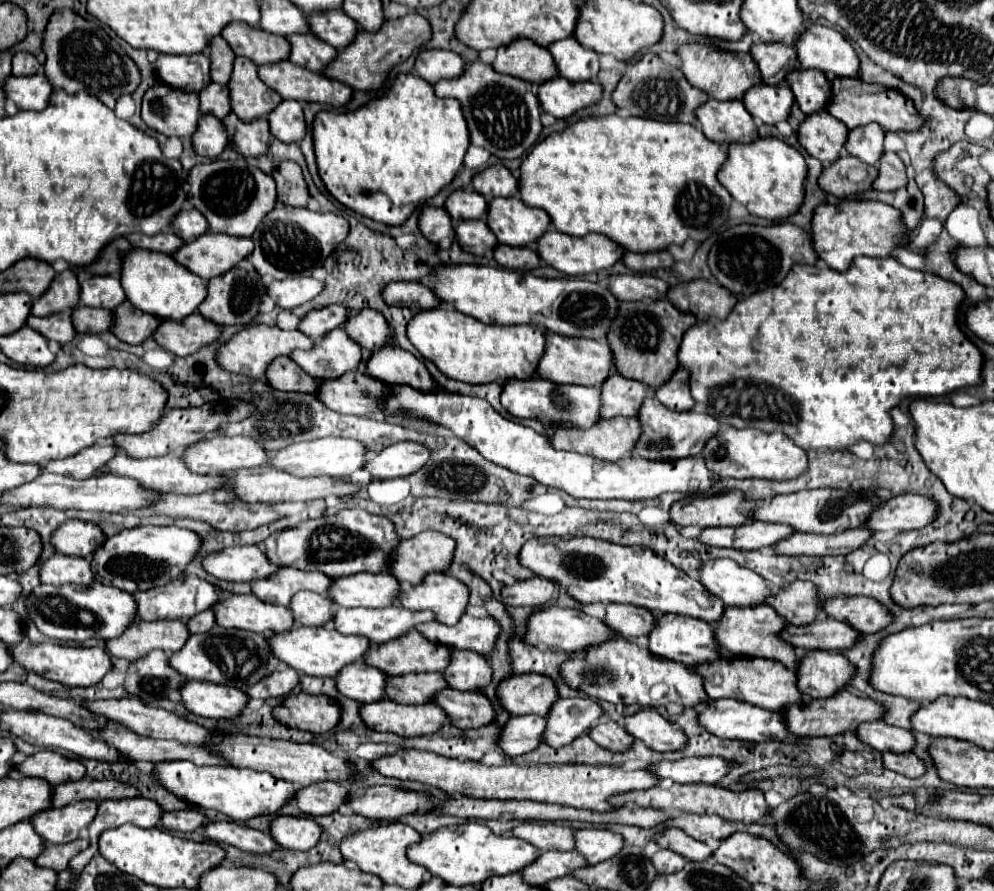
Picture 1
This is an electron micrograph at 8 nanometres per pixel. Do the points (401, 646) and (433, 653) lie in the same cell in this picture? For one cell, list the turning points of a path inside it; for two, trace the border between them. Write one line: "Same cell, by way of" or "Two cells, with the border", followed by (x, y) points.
Same cell, by way of (417, 652)

